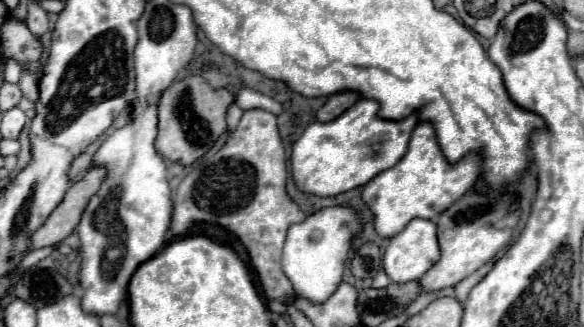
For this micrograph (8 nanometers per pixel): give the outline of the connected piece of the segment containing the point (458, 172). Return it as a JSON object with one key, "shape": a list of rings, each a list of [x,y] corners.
{"shape":[[[419,123],[411,133],[411,141],[403,159],[395,167],[379,173],[363,187],[361,197],[369,207],[369,211],[373,213],[373,225],[377,235],[393,237],[415,217],[421,219],[439,217],[465,191],[473,187],[473,183],[479,177],[479,165],[481,165],[479,155],[467,155],[457,165],[449,165],[441,155],[431,123]]]}

